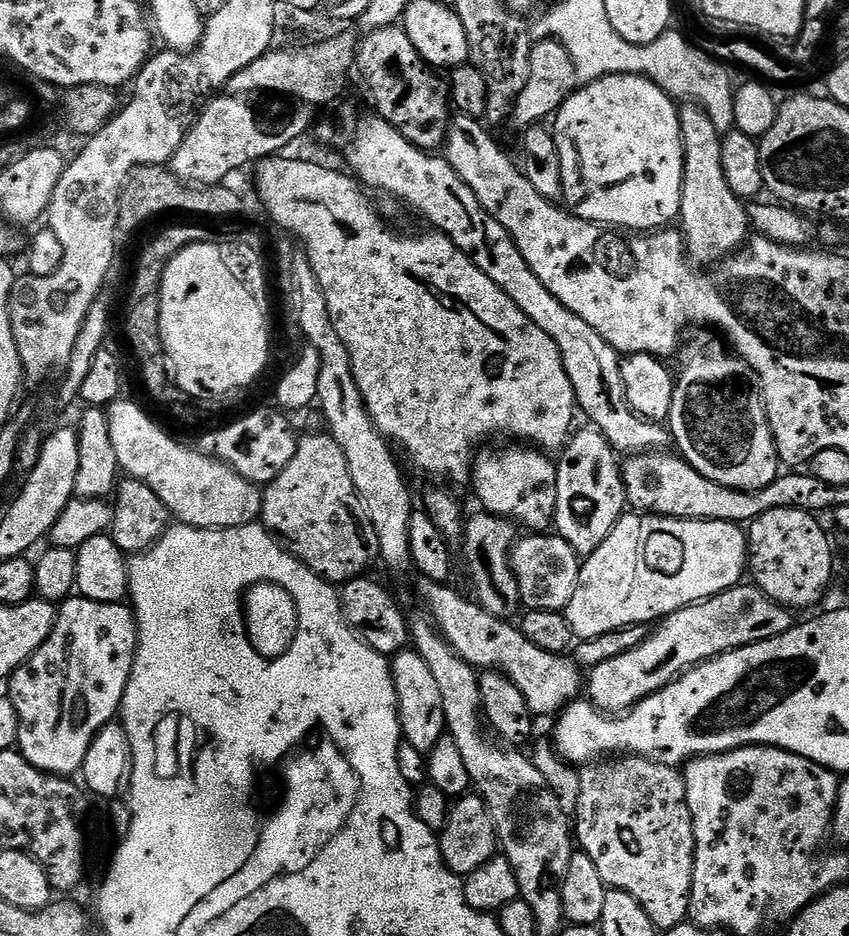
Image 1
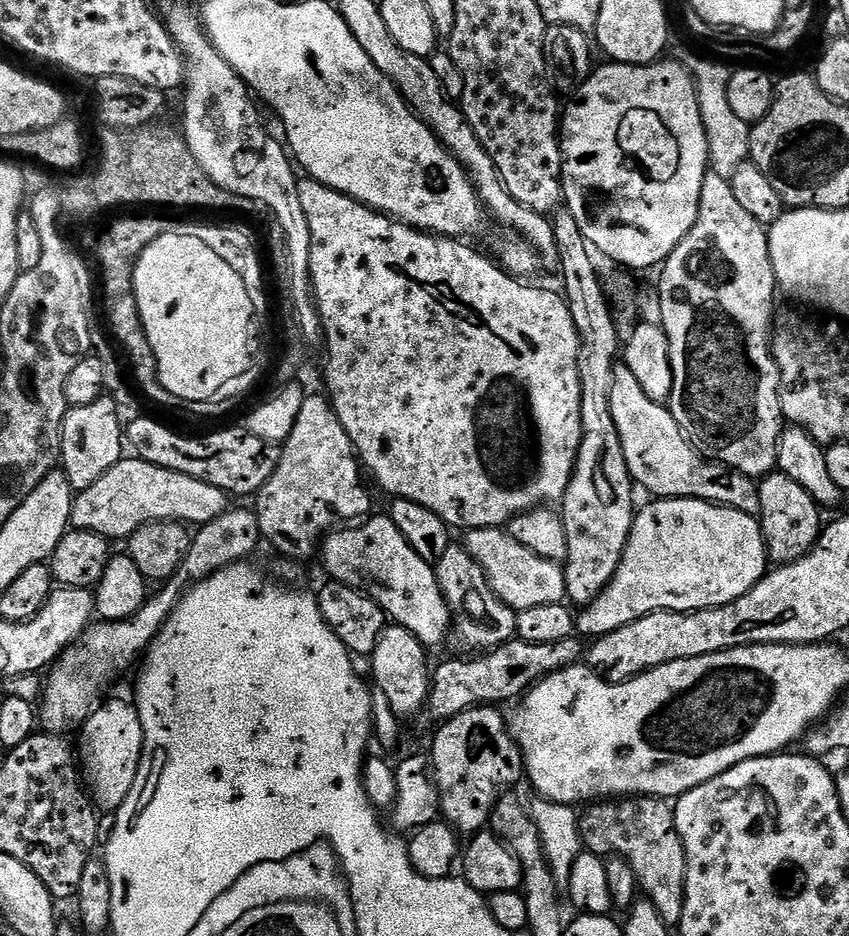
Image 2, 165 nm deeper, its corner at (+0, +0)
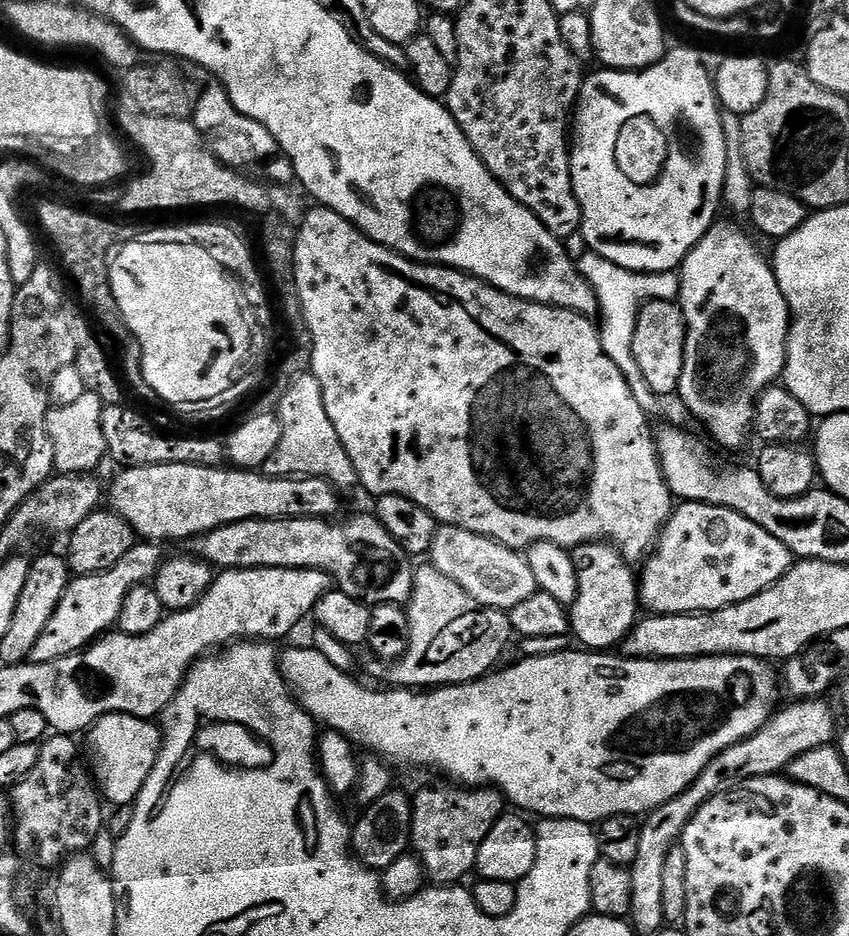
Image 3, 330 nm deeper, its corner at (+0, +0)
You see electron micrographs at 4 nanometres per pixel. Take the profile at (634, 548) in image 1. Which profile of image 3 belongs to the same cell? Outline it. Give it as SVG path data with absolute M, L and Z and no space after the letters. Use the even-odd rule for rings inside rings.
M684 502L669 516L668 521L664 524L663 530L660 532L658 547L643 561L642 567L644 567L644 573L641 571L638 576L638 600L643 607L644 604L648 607L647 611L649 613L659 614L661 616L683 616L685 614L722 610L731 604L746 602L746 598L754 598L754 594L766 590L774 582L782 579L788 572L788 569L792 567L793 563L794 557L792 552L786 550L786 546L782 546L782 542L778 542L778 538L774 538L774 534L766 534L766 530L762 530L762 526L750 522L750 518L738 514L734 509L719 508L713 504L690 504Z

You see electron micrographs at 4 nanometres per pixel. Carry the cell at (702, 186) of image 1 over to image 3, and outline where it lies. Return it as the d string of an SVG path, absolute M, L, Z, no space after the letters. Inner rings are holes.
M717 223L686 254L678 269L678 303L688 328L678 397L684 408L724 448L740 448L753 431L756 398L783 377L788 361L788 303L776 281L776 271L760 257L756 244L744 232Z

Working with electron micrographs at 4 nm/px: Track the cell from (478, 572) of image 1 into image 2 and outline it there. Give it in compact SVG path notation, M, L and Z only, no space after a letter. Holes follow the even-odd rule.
M450 546L436 565L440 592L454 621L454 636L472 650L491 650L516 636L516 612L508 608L488 585L482 566L462 546Z

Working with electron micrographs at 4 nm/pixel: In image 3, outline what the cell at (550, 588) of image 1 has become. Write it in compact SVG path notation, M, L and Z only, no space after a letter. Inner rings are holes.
M453 524L437 527L430 562L435 568L442 570L446 578L454 578L454 582L458 582L458 586L462 586L466 594L488 608L510 610L538 591L528 561L517 549L507 548L497 540L462 530Z

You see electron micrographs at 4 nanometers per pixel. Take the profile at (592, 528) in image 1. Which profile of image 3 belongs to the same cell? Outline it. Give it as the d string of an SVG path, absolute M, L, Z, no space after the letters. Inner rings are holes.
M607 542L579 544L572 552L578 594L570 606L570 632L588 650L612 650L623 645L638 619L638 576L623 554Z

